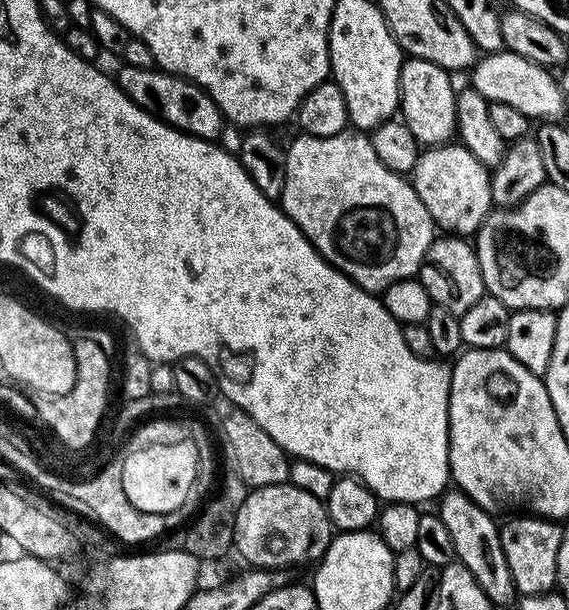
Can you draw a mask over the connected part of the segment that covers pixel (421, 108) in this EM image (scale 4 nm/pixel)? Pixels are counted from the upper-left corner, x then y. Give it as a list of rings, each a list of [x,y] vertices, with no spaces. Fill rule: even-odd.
[[[409,59],[405,65],[405,114],[403,122],[415,133],[415,141],[426,152],[453,149],[462,142],[461,113],[463,91],[453,80],[454,72],[431,61]]]

